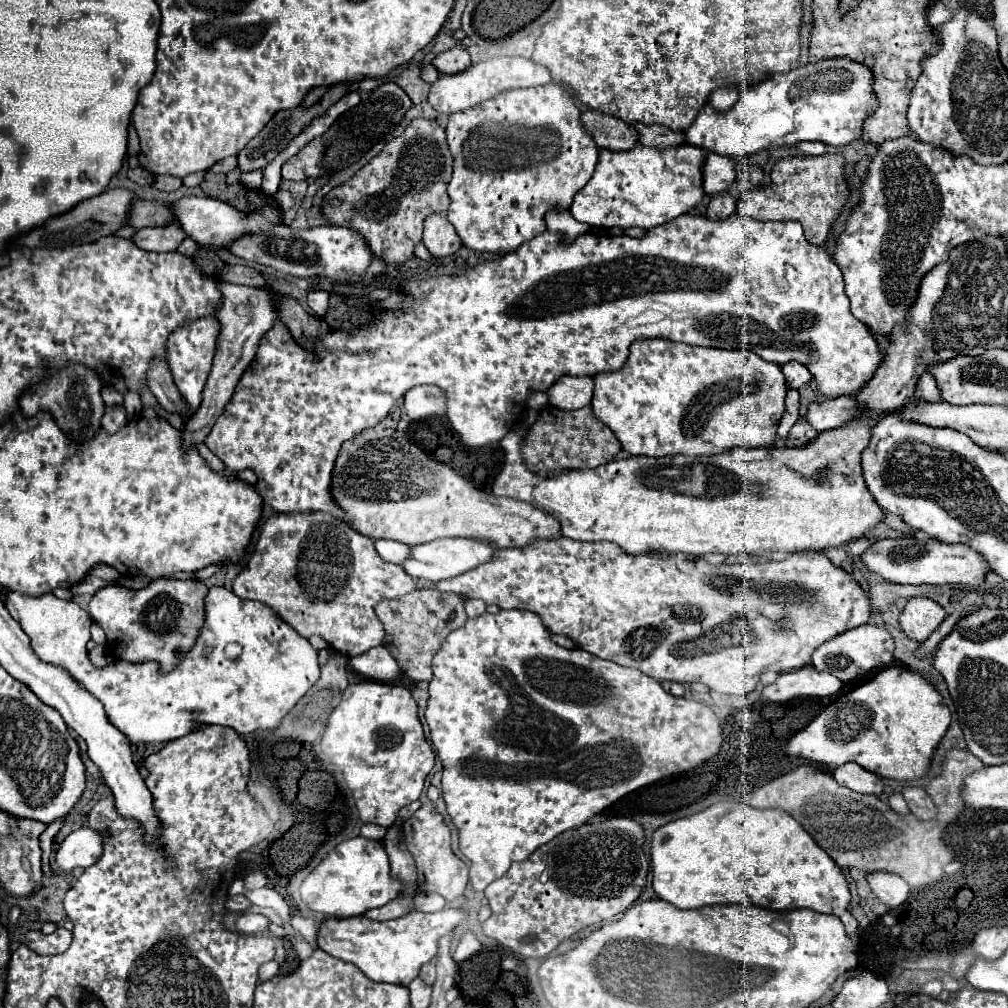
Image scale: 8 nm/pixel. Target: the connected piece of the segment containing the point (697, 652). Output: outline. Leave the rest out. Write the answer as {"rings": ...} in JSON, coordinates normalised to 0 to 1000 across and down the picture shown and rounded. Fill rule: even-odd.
{"rings":[[[563,533],[548,535],[548,539],[524,539],[524,543],[512,543],[512,545],[492,545],[492,551],[488,555],[460,570],[448,572],[444,576],[433,578],[437,586],[448,586],[464,594],[478,594],[482,600],[494,600],[496,604],[520,604],[536,610],[540,622],[544,622],[546,628],[562,630],[567,634],[575,644],[593,650],[597,654],[609,656],[617,662],[627,662],[637,666],[639,670],[657,676],[671,676],[671,678],[698,678],[706,686],[720,688],[720,689],[742,689],[748,680],[752,678],[752,672],[760,666],[788,666],[798,660],[806,658],[806,648],[810,642],[813,642],[817,636],[825,634],[827,630],[833,630],[841,624],[859,620],[865,610],[865,598],[861,588],[855,586],[855,582],[833,563],[829,563],[817,549],[810,547],[798,547],[794,551],[782,551],[778,557],[758,557],[758,559],[730,559],[730,561],[704,561],[696,553],[685,553],[685,551],[623,551],[615,547],[609,539],[571,539]],[[736,612],[740,614],[740,626],[734,626],[728,630],[728,616]]]}

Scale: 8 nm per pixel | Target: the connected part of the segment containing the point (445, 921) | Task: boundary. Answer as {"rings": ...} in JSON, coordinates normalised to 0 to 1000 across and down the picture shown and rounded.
{"rings":[[[438,902],[433,906],[407,904],[389,914],[367,914],[361,908],[349,912],[321,912],[315,924],[315,939],[333,951],[351,955],[371,973],[405,977],[415,969],[417,959],[433,949],[435,932],[462,910],[464,906],[456,902]]]}

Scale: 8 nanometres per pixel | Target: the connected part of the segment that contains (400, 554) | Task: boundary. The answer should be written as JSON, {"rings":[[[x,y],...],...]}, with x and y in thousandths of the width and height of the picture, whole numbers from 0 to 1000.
{"rings":[[[375,535],[371,537],[371,543],[375,547],[375,551],[385,557],[385,559],[399,559],[407,553],[407,545],[401,539],[395,537],[383,537],[383,535]]]}

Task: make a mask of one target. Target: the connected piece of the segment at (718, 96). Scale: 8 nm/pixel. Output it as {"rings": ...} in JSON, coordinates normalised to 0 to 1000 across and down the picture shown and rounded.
{"rings":[[[710,88],[704,94],[704,104],[708,104],[710,110],[722,110],[732,100],[730,88]]]}

